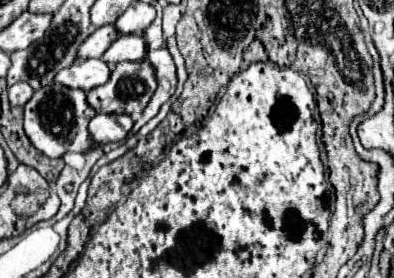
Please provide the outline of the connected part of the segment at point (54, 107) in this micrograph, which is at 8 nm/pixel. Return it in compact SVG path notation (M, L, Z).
M47 84L39 88L25 104L25 134L31 144L47 158L63 158L67 152L89 152L93 148L87 124L97 112L87 104L87 92L81 88L63 88L63 84Z

